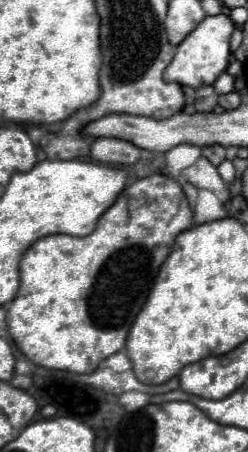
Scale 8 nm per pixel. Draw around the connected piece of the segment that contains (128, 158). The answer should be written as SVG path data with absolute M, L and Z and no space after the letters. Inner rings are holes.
M104 137L104 139L94 139L90 147L90 157L100 163L132 165L140 159L140 149L128 141Z

